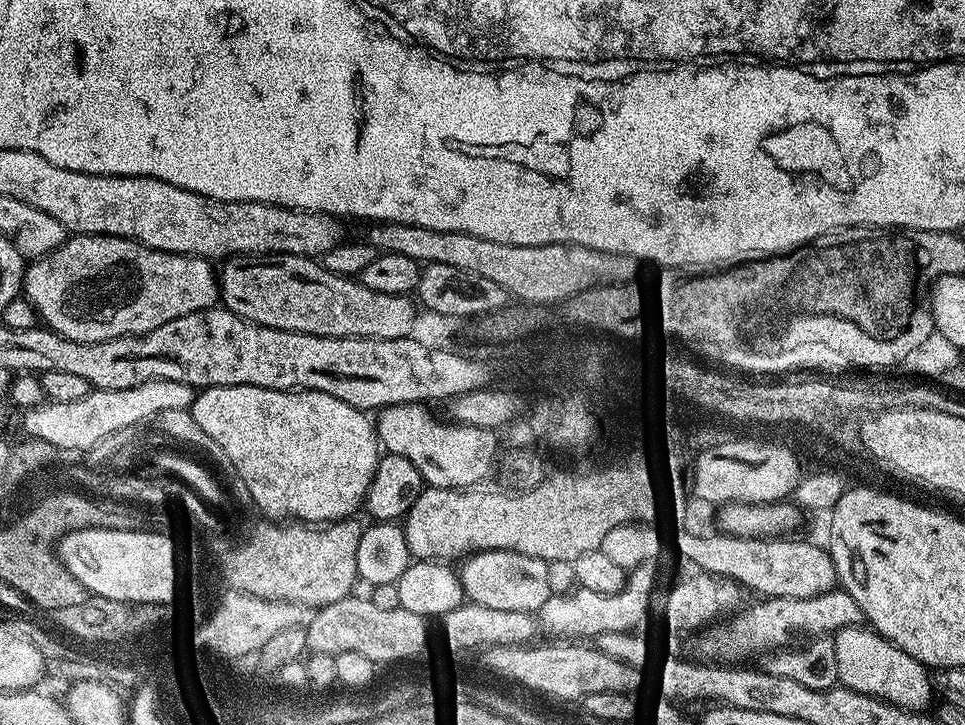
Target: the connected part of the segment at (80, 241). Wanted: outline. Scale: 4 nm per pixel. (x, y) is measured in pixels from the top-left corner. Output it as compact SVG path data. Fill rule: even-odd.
M72 234L62 246L25 267L22 295L34 305L37 317L59 336L93 344L121 340L123 336L144 336L174 318L211 308L220 300L220 282L217 269L202 256L154 250L121 236Z

